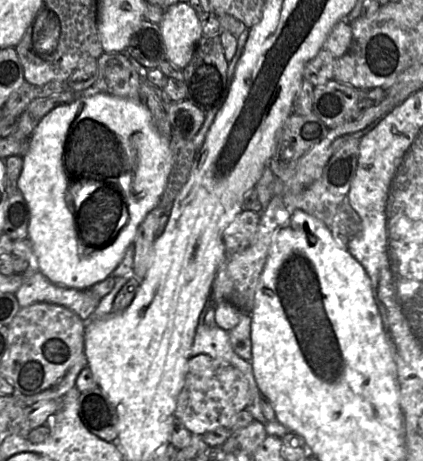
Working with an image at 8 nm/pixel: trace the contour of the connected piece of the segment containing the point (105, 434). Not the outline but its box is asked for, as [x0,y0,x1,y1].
[79,388,116,443]

